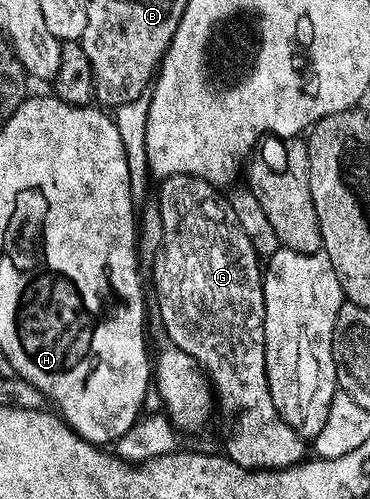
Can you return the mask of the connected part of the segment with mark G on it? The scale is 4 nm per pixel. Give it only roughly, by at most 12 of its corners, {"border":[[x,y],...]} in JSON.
{"border":[[204,178],[164,179],[151,289],[196,360],[225,457],[281,470],[307,442],[265,371],[259,256]]}

